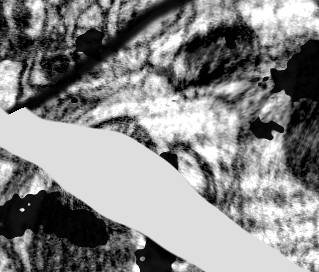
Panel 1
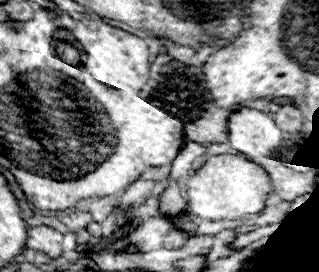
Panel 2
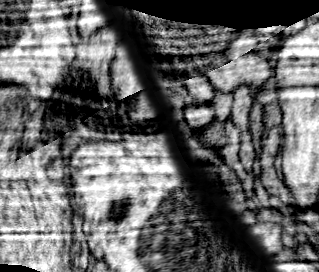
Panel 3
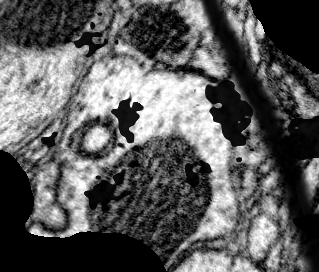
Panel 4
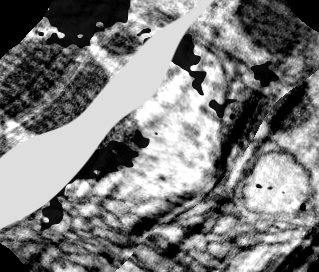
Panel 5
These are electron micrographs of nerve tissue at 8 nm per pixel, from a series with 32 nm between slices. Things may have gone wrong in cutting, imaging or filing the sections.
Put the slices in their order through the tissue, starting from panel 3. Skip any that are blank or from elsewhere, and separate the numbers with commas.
3, 5, 2, 4, 1

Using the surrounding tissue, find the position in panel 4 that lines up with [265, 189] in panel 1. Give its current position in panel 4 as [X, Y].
[47, 88]

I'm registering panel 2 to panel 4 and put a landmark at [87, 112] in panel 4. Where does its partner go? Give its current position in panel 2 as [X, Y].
[93, 40]

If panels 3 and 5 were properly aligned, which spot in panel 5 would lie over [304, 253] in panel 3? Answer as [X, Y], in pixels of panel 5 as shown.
[19, 232]

